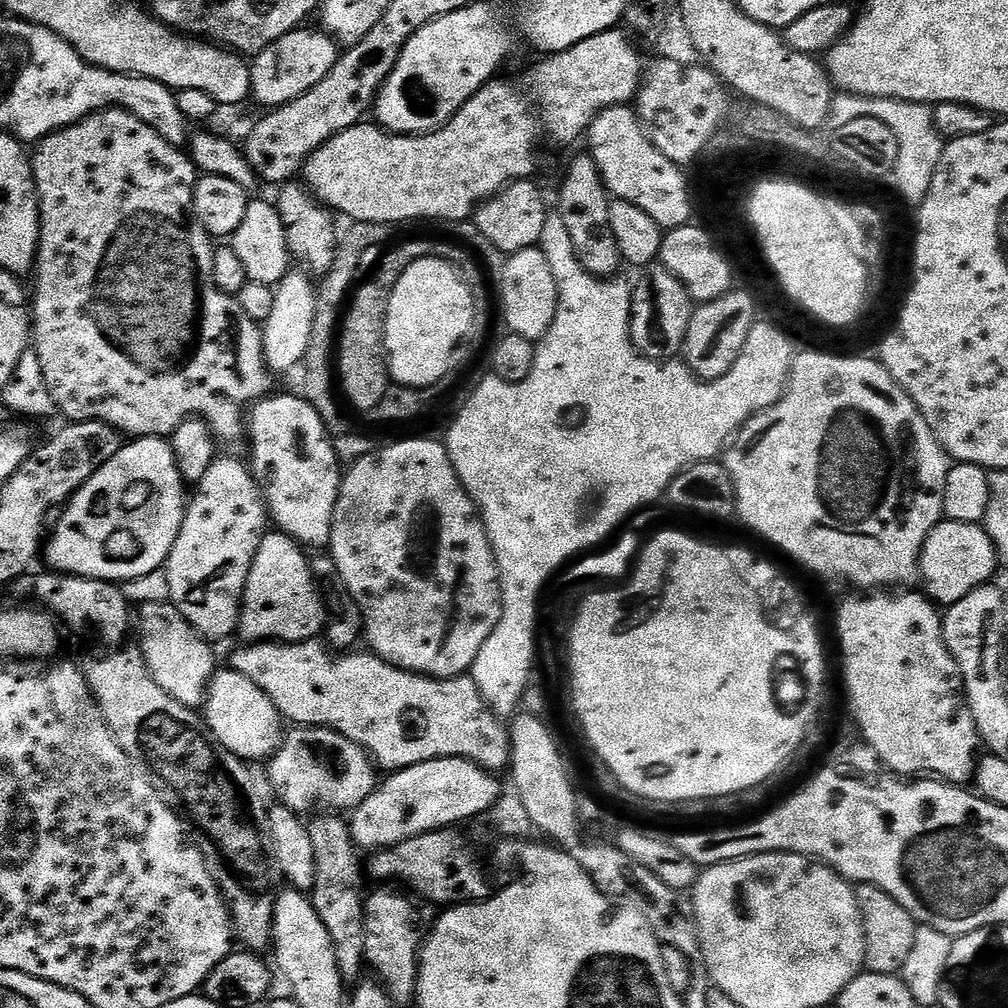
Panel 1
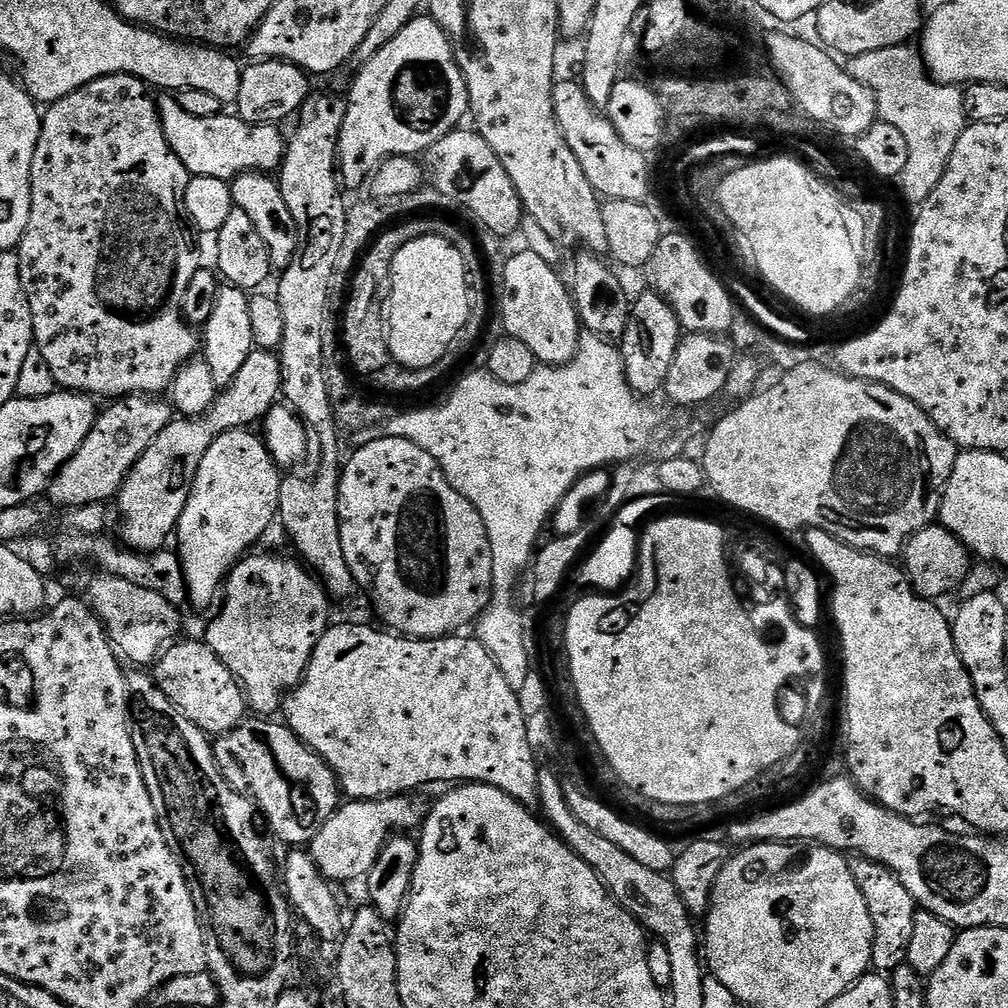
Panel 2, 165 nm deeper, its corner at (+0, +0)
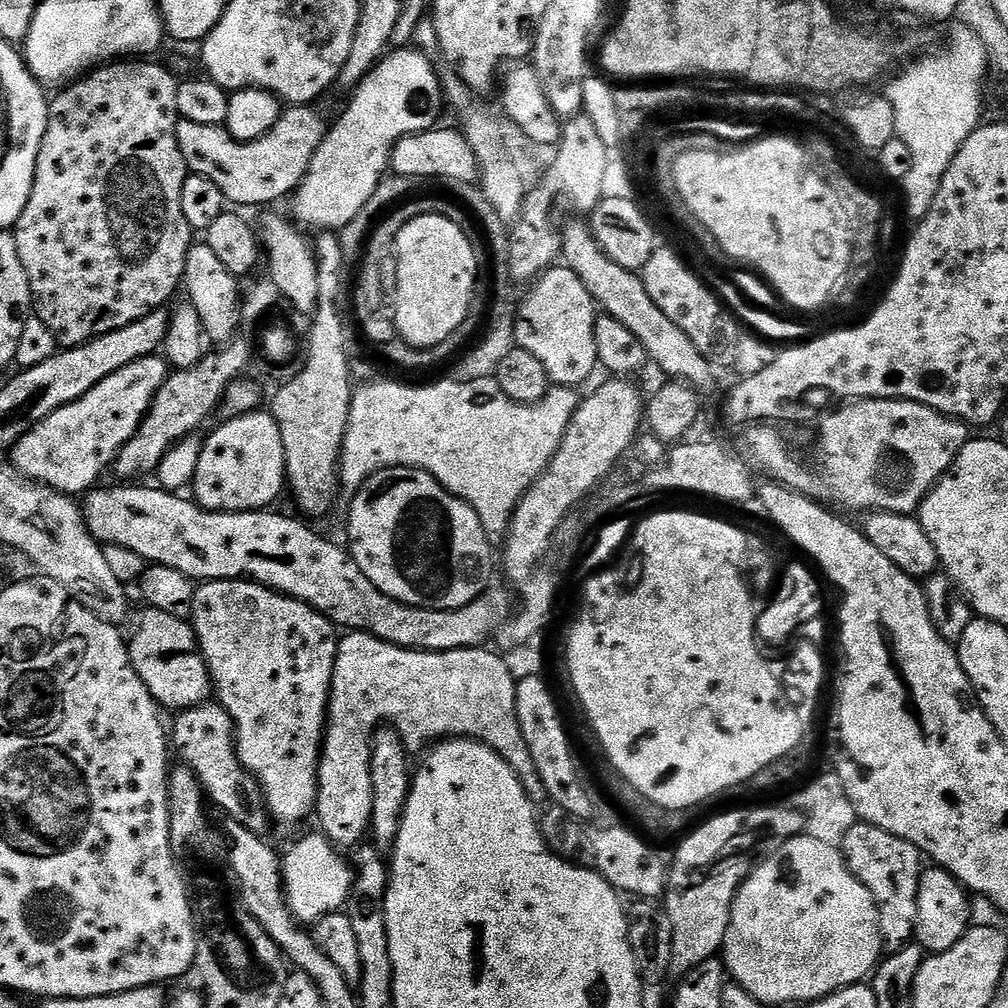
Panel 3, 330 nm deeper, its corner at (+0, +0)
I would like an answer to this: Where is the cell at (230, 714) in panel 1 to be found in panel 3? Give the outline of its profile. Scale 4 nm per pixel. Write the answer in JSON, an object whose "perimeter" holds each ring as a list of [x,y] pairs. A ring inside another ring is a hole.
{"perimeter":[[[145,607],[140,621],[136,624],[136,633],[128,644],[128,653],[132,665],[142,682],[150,690],[157,705],[175,710],[195,708],[209,699],[213,691],[212,677],[208,674],[208,663],[200,655],[196,629],[187,619],[174,617],[162,610]]]}

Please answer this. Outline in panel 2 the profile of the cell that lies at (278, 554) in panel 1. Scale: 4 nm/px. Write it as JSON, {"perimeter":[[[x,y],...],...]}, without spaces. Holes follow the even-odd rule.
{"perimeter":[[[256,554],[245,555],[228,573],[220,613],[208,624],[206,643],[234,674],[253,713],[279,713],[285,695],[300,683],[314,646],[330,626],[330,597],[303,563],[284,556],[252,555]]]}

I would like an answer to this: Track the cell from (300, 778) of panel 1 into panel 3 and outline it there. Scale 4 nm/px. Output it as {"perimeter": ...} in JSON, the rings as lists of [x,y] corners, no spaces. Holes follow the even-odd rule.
{"perimeter":[[[205,702],[197,704],[195,708],[186,708],[179,713],[180,716],[173,724],[170,724],[170,744],[181,756],[183,763],[191,767],[192,773],[200,779],[200,787],[209,801],[212,800],[225,813],[225,817],[236,820],[242,826],[246,826],[251,832],[260,832],[260,808],[262,812],[262,793],[260,783],[250,775],[242,766],[242,762],[236,753],[236,741],[232,719],[228,711],[218,702]]]}

